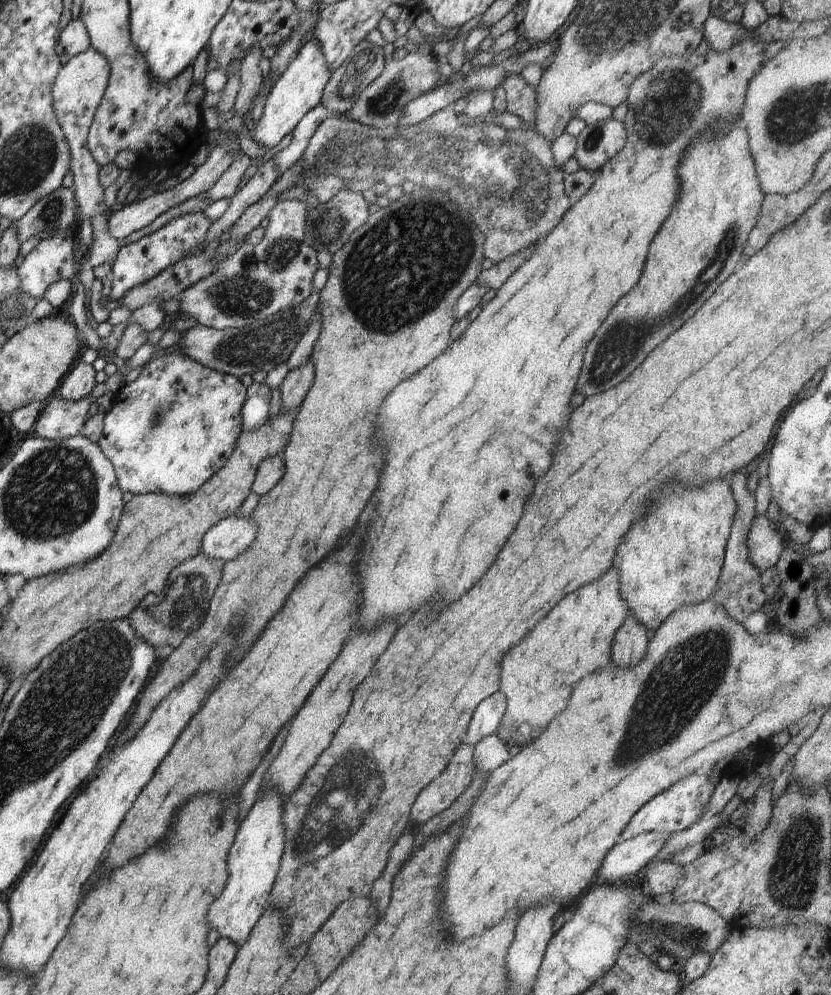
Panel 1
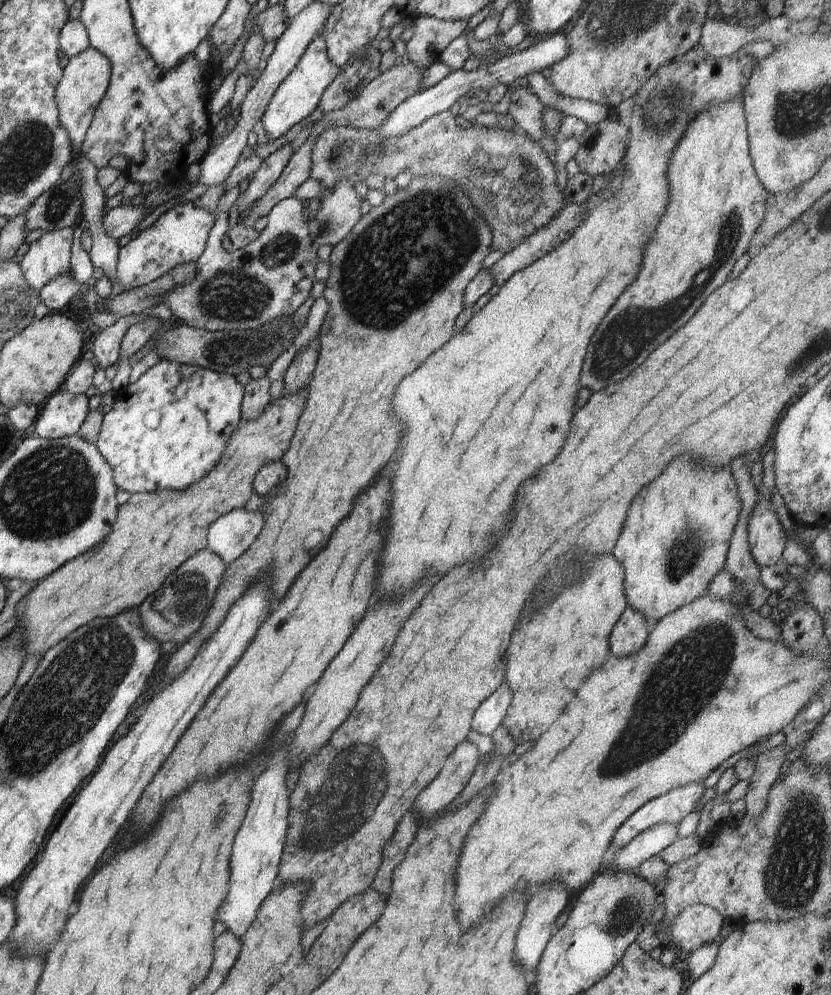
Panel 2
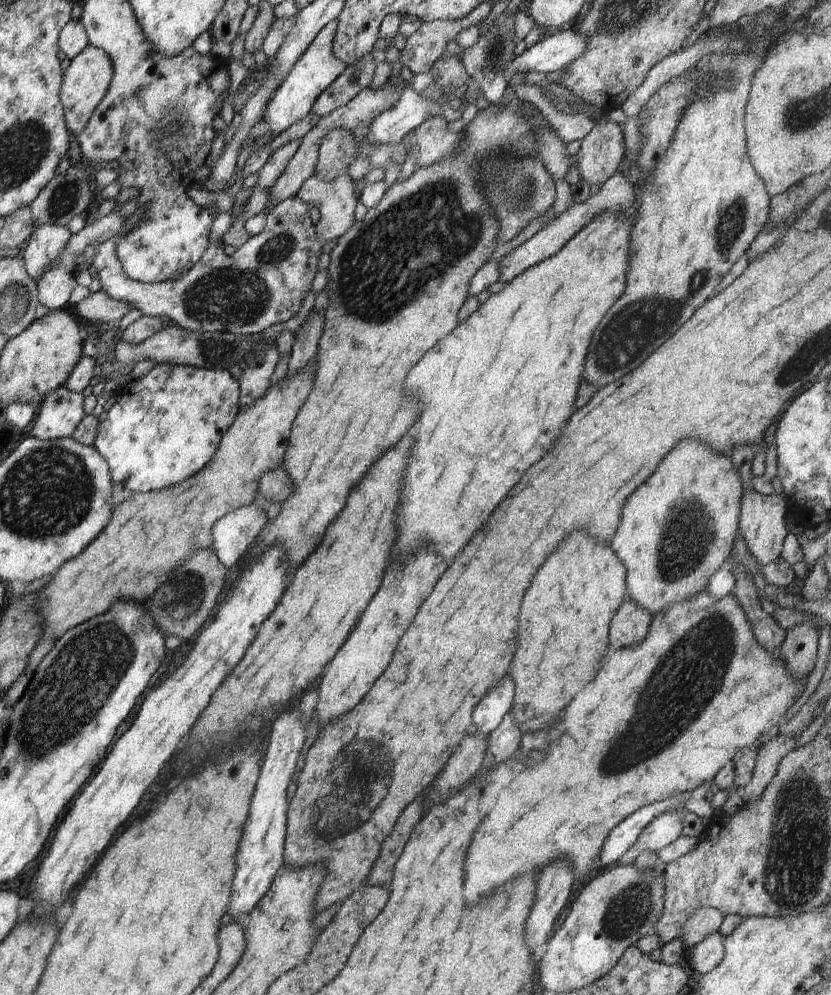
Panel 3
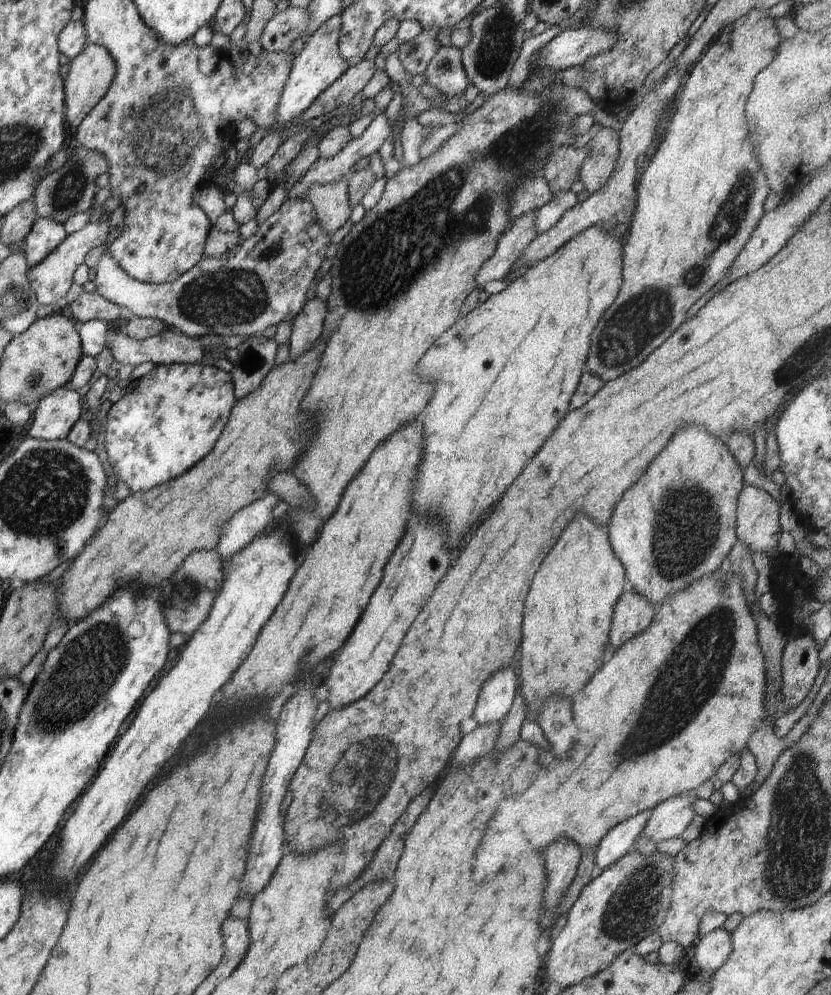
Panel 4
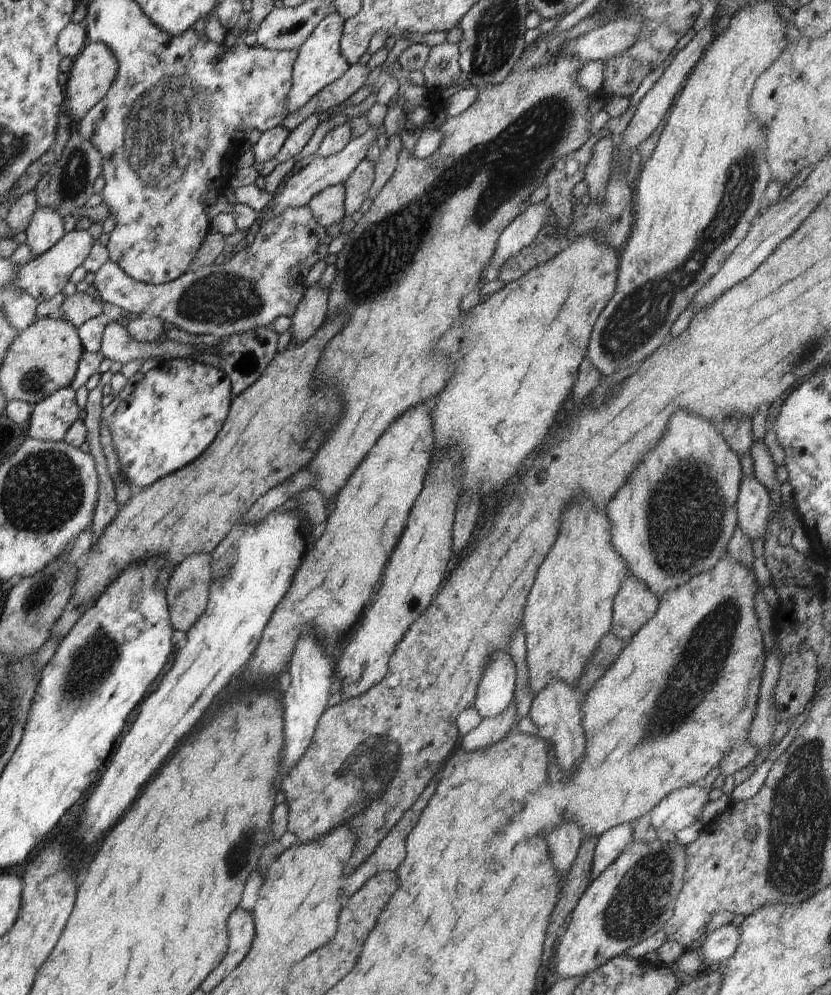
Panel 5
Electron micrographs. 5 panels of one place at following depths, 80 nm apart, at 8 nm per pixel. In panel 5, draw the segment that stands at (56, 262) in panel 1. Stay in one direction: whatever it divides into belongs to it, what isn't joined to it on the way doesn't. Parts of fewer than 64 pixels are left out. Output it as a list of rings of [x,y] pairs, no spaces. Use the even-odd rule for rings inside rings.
[[[38,206],[26,227],[27,241],[25,243],[30,247],[33,258],[49,251],[65,235],[63,224],[63,216],[56,209]]]

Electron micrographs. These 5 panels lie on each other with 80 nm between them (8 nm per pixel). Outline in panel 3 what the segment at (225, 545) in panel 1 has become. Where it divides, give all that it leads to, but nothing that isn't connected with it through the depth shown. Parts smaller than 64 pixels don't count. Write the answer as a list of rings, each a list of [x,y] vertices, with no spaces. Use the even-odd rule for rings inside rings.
[[[252,503],[229,512],[216,522],[212,529],[212,549],[227,570],[232,572],[236,562],[246,558],[269,520],[267,512]]]

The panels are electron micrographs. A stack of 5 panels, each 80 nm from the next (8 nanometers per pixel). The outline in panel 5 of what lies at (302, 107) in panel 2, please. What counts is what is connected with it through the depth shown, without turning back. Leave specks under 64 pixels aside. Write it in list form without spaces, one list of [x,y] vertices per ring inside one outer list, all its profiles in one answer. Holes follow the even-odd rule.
[[[332,10],[298,49],[292,71],[292,88],[287,98],[287,114],[301,109],[314,95],[338,80],[349,69],[348,61],[342,56],[339,47],[344,21],[340,13]]]

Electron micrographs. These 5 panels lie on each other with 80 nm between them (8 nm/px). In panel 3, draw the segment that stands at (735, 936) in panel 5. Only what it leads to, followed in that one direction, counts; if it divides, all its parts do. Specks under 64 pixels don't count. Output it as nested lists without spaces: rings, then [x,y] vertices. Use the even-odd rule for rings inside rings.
[[[720,932],[709,934],[702,942],[691,948],[690,965],[699,975],[714,970],[725,955],[724,937]]]

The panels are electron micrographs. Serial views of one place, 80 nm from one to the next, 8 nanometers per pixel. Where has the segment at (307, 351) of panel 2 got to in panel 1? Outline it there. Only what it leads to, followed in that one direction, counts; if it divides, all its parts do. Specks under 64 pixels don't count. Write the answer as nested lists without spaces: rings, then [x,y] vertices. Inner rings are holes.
[[[310,359],[304,364],[290,369],[286,378],[282,381],[280,387],[282,410],[294,410],[300,406],[300,402],[304,400],[306,392],[310,390],[314,380],[314,366]]]

